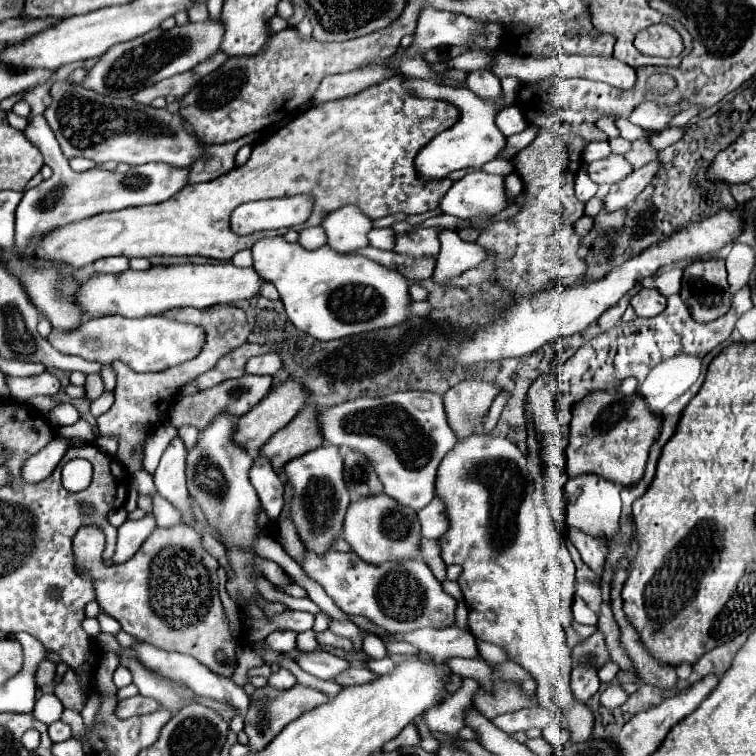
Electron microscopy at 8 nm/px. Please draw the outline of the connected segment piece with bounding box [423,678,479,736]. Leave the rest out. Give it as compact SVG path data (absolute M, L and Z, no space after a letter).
M464 678L461 688L455 694L451 694L449 698L445 698L445 702L423 714L425 726L431 732L457 736L457 732L465 728L465 712L473 706L473 696L478 687L475 680Z

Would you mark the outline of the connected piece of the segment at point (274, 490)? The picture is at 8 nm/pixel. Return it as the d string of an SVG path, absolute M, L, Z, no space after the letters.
M255 456L255 462L249 470L251 484L271 520L275 520L283 508L283 482L273 470L271 462L265 456Z

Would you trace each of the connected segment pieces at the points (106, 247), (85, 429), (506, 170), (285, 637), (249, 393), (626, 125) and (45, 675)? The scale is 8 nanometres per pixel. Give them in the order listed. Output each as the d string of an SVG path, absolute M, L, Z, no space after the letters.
M399 76L389 78L377 86L371 86L355 96L317 104L305 110L301 116L279 128L265 142L253 146L253 154L245 166L233 168L229 174L223 174L209 184L187 184L167 202L151 206L135 206L119 212L105 212L91 218L85 218L75 224L67 224L59 230L49 232L39 248L37 256L43 260L55 260L81 268L93 264L99 258L107 256L205 256L217 260L231 260L239 250L253 246L253 242L244 242L243 236L235 234L229 226L231 212L245 202L263 200L263 198L281 198L293 194L313 194L315 208L311 218L305 222L305 228L319 226L323 218L347 204L359 206L371 220L383 218L389 214L423 214L435 210L453 182L448 178L423 181L415 170L415 156L419 150L429 144L437 134L451 128L459 120L459 110L443 100L421 100L413 98L401 84Z
M83 418L77 422L77 424L71 424L71 426L61 426L57 428L57 434L59 436L65 436L65 438L77 438L77 440L85 440L85 442L95 442L95 434L93 434L93 428L89 422L85 422Z
M497 158L493 162L487 162L483 166L485 172L489 174L499 174L499 176L505 176L505 174L511 174L513 172L513 166L511 166L511 160L503 160L503 158Z
M277 630L273 632L269 638L265 638L265 648L269 650L277 650L277 652L293 652L297 648L297 634L293 634L293 630Z
M241 376L237 380L227 380L221 382L209 390L191 394L191 396L179 396L177 400L173 400L173 406L169 408L169 422L179 428L183 424L191 424L197 426L199 430L203 430L219 412L231 412L235 416L243 416L245 412L249 412L259 400L263 400L267 396L267 392L273 386L273 376Z
M617 118L617 128L621 130L621 136L627 138L627 140L631 140L631 142L637 140L637 138L647 136L647 130L643 130L643 128L631 124L627 118Z
M44 660L39 664L35 676L37 688L51 684L56 672L56 664L49 660Z

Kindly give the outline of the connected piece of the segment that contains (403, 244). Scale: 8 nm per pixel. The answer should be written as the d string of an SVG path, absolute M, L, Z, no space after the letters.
M417 226L413 232L395 234L393 252L405 254L411 258L437 256L439 254L439 232L441 228L421 228Z

